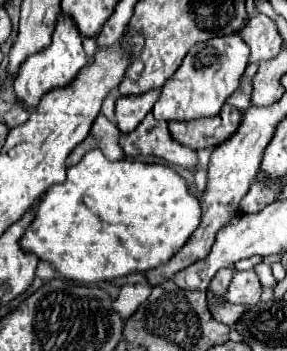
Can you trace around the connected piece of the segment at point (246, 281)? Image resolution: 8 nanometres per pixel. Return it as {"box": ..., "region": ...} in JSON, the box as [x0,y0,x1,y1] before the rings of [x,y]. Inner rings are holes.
{"box":[208,269,262,307],"region":[[[234,269],[234,277],[232,277],[232,281],[228,285],[226,295],[216,297],[212,291],[208,291],[208,305],[214,307],[220,301],[254,305],[254,303],[260,301],[260,293],[262,293],[262,285],[260,285],[254,271],[238,271],[238,269]]]}

